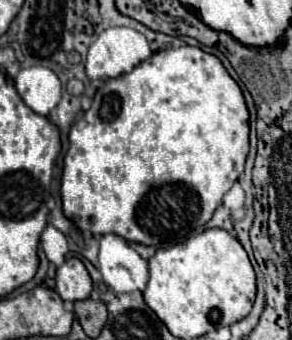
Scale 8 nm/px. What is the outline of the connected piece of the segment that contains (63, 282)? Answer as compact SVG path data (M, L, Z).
M71 257L67 259L55 275L55 291L63 301L79 301L87 299L93 289L93 281L85 269L85 265L77 259Z

